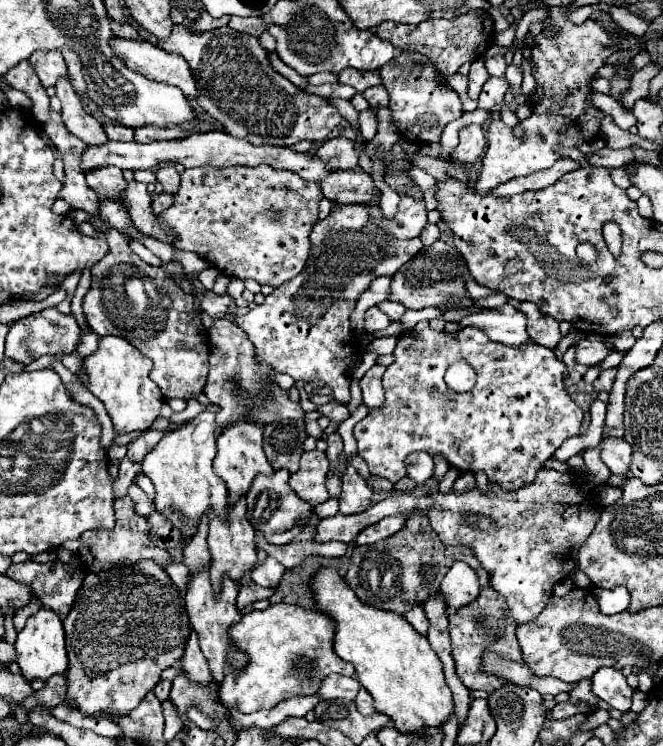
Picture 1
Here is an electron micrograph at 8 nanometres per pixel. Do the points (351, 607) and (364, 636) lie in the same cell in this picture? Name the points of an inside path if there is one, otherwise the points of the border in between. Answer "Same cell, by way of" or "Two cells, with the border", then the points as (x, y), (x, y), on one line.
Same cell, by way of (359, 622)

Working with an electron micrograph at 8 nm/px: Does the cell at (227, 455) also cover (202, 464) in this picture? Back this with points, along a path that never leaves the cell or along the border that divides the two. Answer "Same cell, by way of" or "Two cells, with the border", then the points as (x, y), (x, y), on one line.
Two cells, with the border (217, 437), (217, 453), (213, 460), (213, 468), (218, 477), (226, 484), (229, 493), (227, 498), (229, 504)

